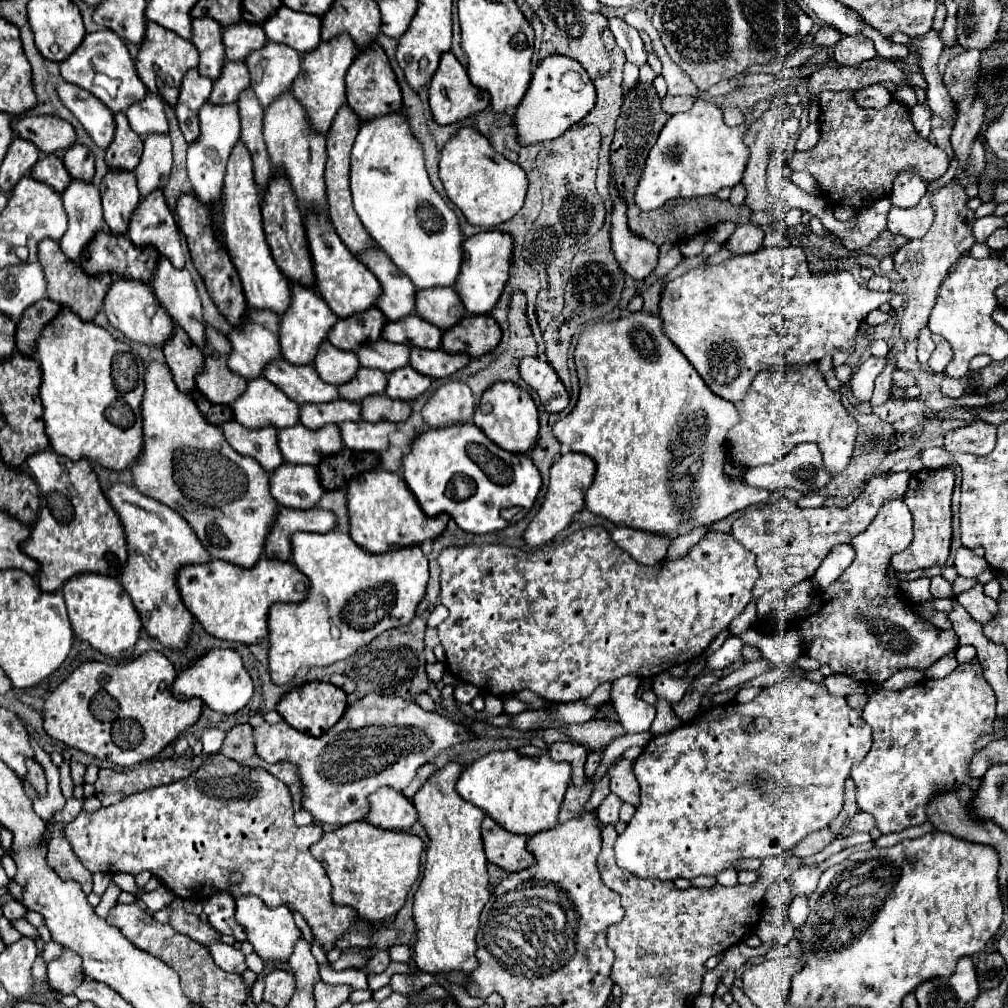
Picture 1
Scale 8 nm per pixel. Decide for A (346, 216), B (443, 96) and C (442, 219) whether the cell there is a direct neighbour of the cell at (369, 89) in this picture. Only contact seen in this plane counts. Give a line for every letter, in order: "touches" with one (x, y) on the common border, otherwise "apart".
A: touches (354, 111)
B: apart
C: touches (381, 114)

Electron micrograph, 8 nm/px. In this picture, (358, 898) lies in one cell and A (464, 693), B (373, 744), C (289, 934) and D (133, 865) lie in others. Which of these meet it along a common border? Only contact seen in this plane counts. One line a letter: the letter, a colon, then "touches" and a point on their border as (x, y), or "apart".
A: apart
B: touches (351, 822)
C: apart
D: touches (328, 880)

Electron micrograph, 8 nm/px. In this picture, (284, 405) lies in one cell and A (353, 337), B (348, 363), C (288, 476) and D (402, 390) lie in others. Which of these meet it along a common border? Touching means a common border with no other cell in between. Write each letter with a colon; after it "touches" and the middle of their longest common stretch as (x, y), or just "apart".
A: apart
B: apart
C: apart
D: apart

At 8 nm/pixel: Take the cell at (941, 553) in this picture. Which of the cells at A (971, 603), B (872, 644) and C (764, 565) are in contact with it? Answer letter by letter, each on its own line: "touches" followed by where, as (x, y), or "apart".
A: apart
B: touches (913, 529)
C: touches (907, 485)

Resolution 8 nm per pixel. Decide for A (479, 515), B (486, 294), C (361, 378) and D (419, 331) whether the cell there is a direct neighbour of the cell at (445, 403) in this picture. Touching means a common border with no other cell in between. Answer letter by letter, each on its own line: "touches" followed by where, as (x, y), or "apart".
A: touches (449, 425)
B: apart
C: apart
D: apart

